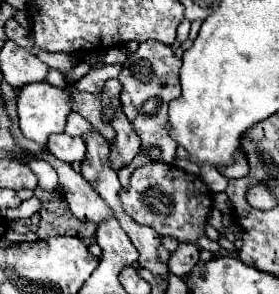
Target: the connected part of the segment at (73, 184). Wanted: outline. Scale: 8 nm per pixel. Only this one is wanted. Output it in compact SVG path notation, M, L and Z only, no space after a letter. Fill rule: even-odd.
M47 149L43 153L39 153L37 157L51 163L53 169L57 171L59 189L63 191L63 195L69 203L69 209L77 219L99 223L113 215L111 209L107 207L107 203L95 193L95 189L91 189L91 185L87 185L87 181L83 181L83 177L77 171L73 171L71 165L67 165L65 161L55 161L55 157L51 157L51 153Z

